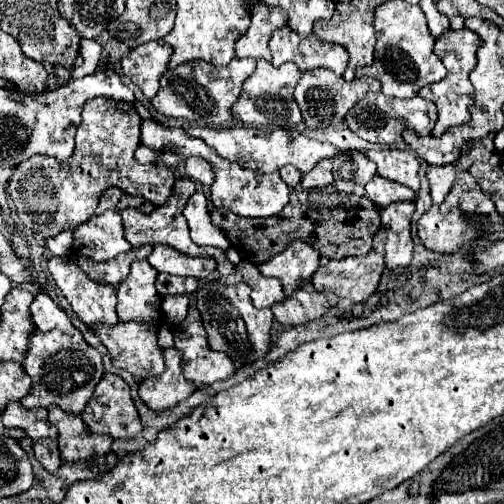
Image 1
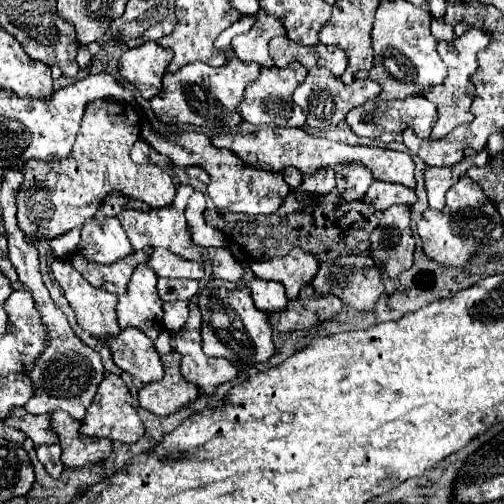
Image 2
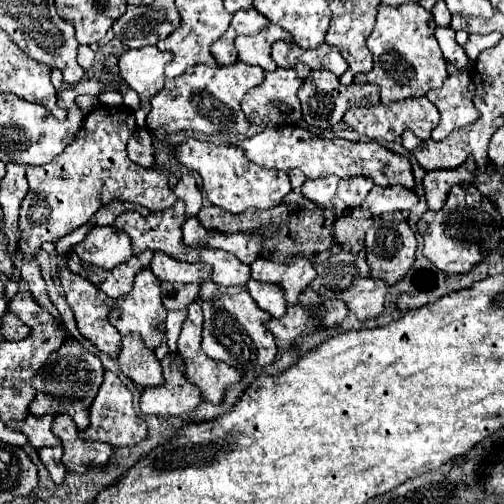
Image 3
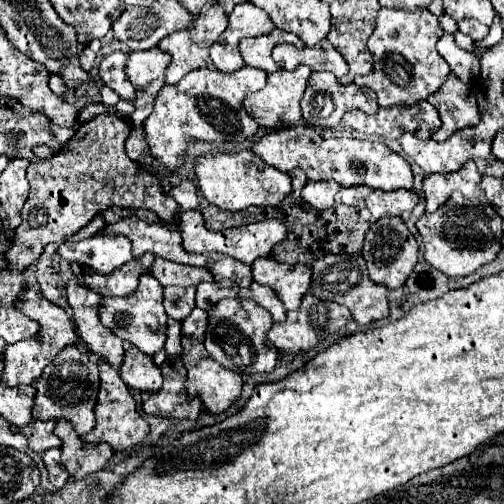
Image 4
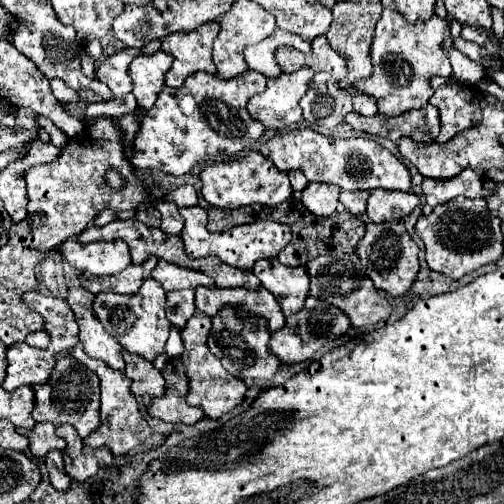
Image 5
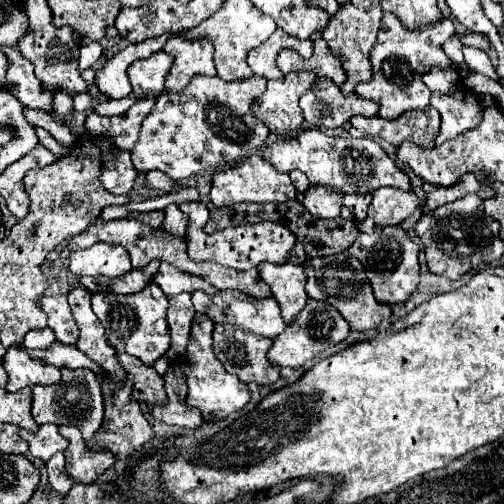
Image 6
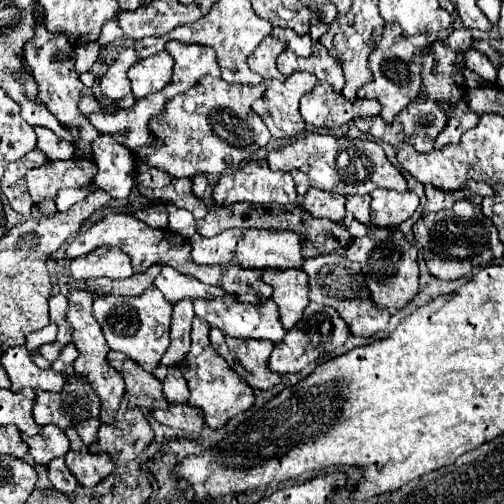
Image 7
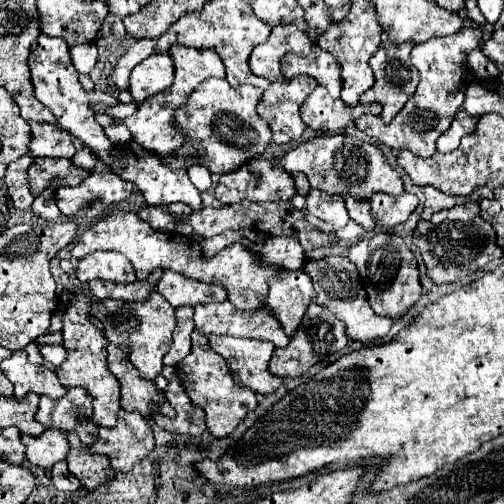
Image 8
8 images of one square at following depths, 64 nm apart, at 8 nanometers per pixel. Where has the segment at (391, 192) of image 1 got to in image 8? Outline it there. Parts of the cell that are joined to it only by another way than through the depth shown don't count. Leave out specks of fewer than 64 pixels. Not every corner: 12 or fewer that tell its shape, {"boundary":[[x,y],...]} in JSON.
{"boundary":[[374,192],[372,218],[382,228],[408,220],[418,206],[410,192]]}

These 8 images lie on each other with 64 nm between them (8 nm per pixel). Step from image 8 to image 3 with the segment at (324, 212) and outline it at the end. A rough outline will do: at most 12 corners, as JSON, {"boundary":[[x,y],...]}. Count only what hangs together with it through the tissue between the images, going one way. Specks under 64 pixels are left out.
{"boundary":[[320,176],[302,184],[302,194],[314,202],[334,198],[336,176]]}

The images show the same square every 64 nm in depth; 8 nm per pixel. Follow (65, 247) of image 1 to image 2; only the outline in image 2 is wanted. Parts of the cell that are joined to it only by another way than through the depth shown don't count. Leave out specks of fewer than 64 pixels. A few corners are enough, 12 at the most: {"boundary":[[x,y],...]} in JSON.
{"boundary":[[80,228],[48,240],[54,256],[74,252],[80,240]]}

